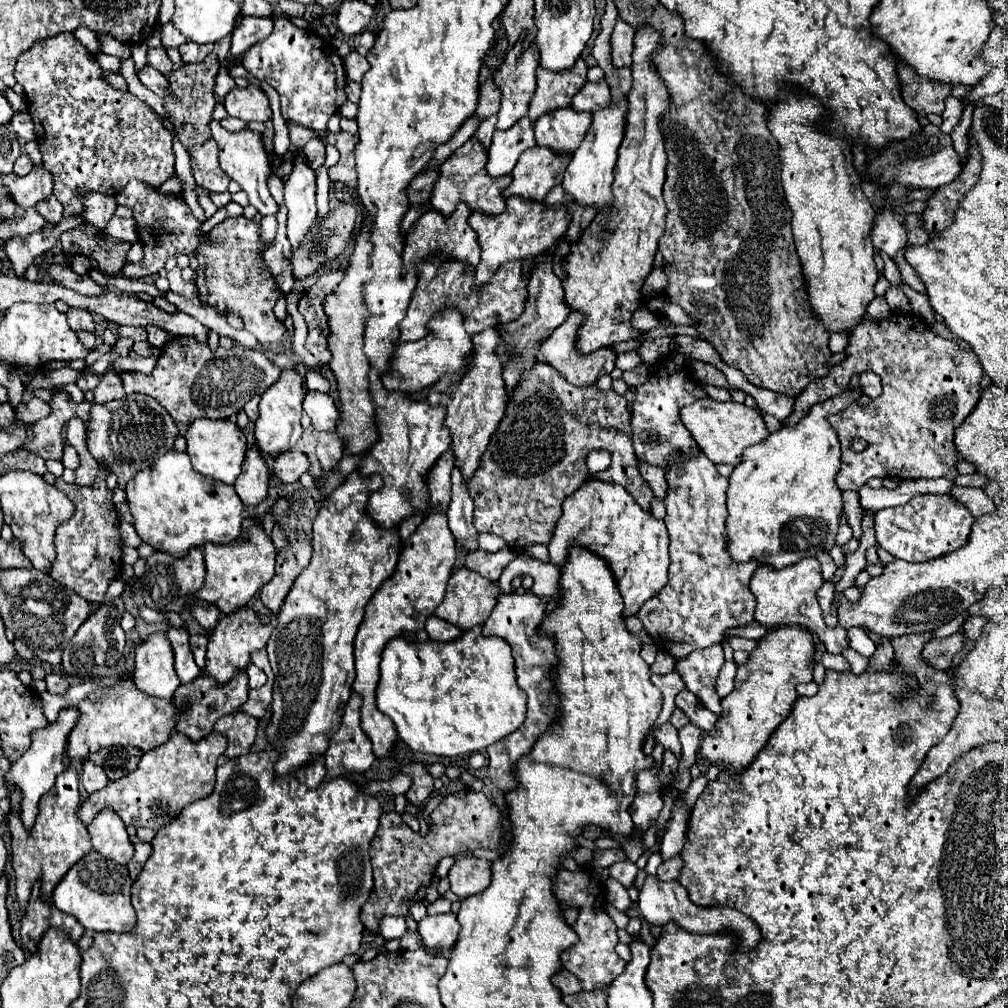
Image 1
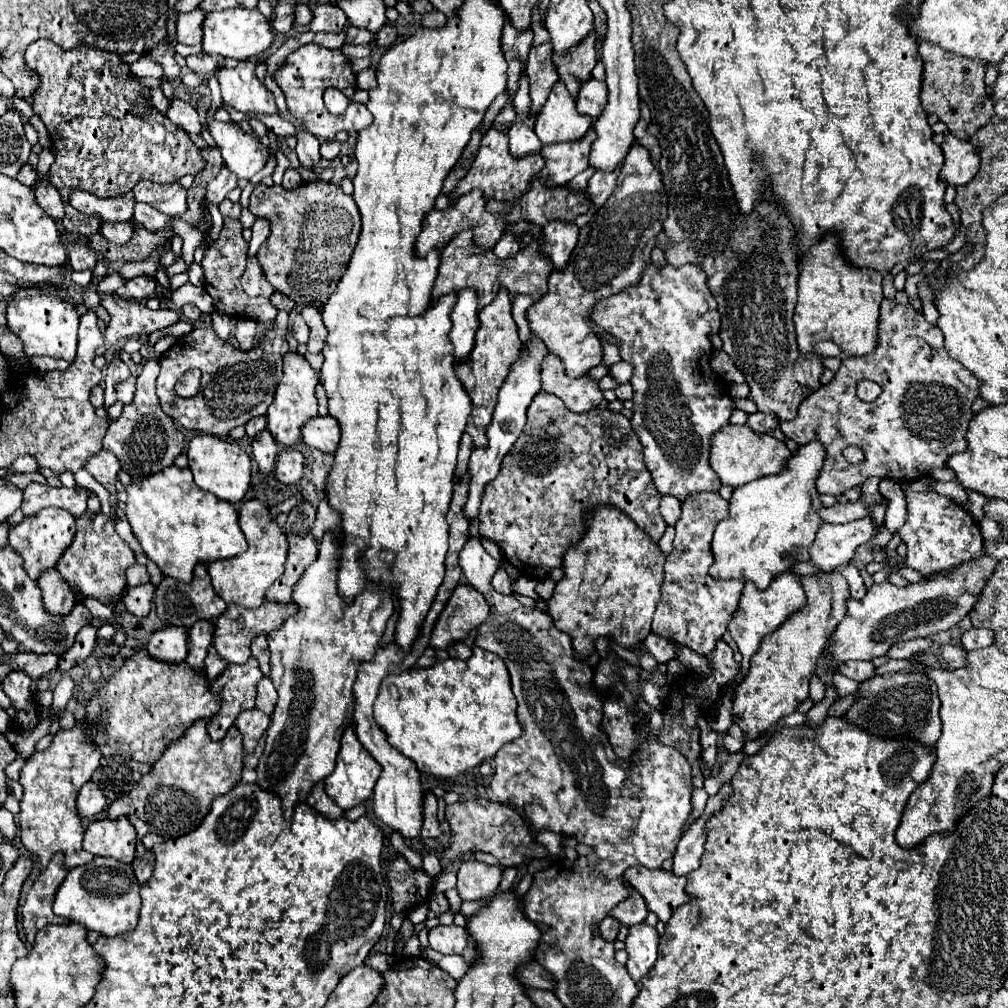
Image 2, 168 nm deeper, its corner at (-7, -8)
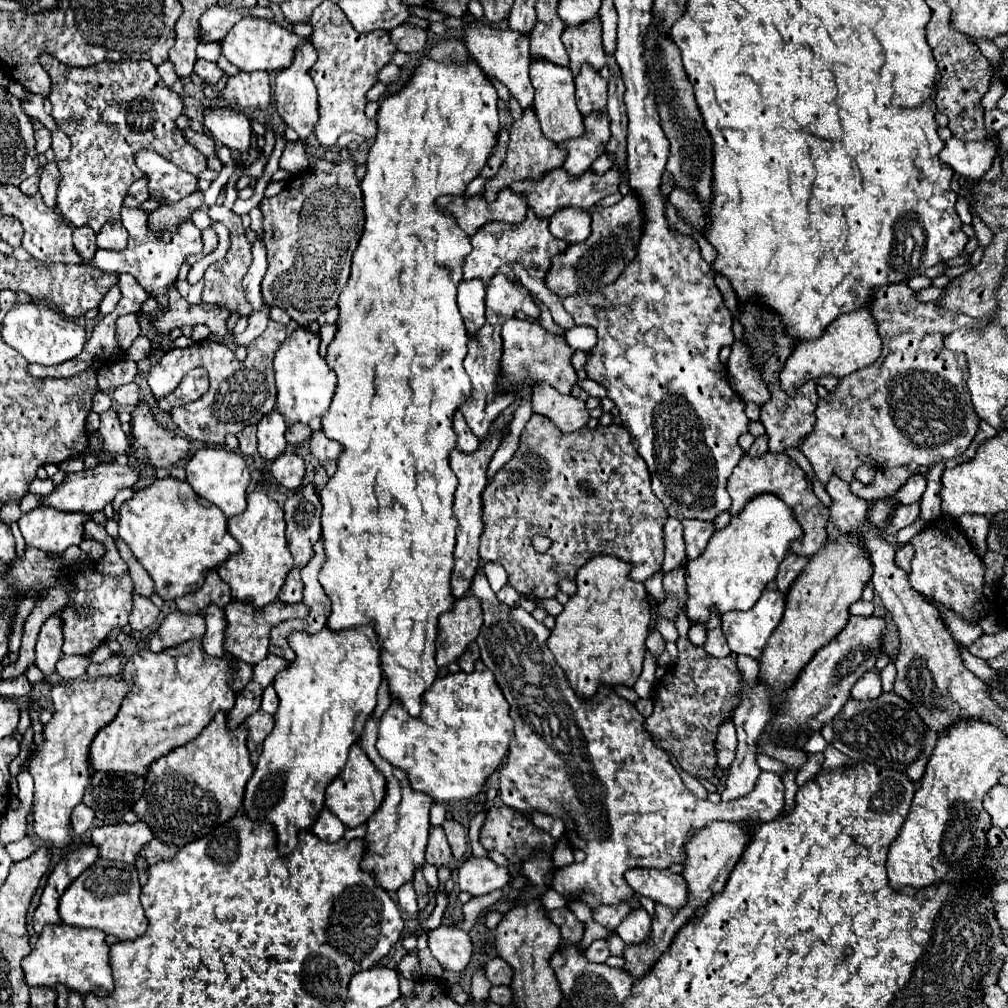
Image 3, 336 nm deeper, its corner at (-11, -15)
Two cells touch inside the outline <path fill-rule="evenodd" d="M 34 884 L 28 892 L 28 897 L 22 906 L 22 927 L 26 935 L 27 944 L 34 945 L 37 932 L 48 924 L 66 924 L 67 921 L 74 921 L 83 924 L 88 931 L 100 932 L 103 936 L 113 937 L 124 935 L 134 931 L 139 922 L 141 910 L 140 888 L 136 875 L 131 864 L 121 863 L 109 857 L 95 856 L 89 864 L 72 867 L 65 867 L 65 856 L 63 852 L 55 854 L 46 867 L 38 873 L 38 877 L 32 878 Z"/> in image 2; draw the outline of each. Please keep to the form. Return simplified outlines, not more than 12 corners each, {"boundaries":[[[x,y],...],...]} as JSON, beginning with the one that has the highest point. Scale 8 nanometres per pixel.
{"boundaries":[[[55,854],[32,878],[22,906],[27,944],[48,924],[66,924],[56,916],[56,891],[69,868]],[[95,856],[56,891],[56,916],[113,937],[134,931],[131,864]]]}

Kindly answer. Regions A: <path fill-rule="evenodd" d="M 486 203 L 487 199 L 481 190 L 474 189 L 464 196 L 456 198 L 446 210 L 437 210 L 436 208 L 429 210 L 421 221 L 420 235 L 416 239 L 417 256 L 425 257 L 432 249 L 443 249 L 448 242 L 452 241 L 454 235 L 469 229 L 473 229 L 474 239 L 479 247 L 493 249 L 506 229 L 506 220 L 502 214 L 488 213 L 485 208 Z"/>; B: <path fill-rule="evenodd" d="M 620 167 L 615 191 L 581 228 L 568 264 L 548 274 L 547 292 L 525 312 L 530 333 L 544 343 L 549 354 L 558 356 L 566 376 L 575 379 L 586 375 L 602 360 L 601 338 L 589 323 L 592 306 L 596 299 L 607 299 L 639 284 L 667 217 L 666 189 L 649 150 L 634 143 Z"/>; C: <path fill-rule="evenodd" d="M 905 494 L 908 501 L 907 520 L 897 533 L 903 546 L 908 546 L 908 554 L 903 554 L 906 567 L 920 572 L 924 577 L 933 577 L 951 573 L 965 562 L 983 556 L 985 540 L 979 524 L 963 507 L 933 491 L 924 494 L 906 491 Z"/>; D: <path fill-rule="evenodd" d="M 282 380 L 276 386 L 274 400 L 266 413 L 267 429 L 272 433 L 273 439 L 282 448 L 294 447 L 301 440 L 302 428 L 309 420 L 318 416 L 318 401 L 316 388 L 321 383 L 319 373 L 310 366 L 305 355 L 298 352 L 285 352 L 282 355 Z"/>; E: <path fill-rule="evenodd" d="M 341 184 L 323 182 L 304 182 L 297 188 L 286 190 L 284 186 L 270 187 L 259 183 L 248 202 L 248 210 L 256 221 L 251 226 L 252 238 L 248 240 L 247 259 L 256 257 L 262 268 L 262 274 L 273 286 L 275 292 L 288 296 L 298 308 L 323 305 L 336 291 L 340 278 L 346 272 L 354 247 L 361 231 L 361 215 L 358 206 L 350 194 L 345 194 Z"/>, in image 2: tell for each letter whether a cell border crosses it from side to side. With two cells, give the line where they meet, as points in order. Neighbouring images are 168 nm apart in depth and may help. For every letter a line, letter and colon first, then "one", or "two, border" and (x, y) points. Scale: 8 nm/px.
A: one
B: one
C: one
D: one
E: two, border (257, 219), (263, 218), (267, 221), (269, 232), (259, 245), (255, 256)

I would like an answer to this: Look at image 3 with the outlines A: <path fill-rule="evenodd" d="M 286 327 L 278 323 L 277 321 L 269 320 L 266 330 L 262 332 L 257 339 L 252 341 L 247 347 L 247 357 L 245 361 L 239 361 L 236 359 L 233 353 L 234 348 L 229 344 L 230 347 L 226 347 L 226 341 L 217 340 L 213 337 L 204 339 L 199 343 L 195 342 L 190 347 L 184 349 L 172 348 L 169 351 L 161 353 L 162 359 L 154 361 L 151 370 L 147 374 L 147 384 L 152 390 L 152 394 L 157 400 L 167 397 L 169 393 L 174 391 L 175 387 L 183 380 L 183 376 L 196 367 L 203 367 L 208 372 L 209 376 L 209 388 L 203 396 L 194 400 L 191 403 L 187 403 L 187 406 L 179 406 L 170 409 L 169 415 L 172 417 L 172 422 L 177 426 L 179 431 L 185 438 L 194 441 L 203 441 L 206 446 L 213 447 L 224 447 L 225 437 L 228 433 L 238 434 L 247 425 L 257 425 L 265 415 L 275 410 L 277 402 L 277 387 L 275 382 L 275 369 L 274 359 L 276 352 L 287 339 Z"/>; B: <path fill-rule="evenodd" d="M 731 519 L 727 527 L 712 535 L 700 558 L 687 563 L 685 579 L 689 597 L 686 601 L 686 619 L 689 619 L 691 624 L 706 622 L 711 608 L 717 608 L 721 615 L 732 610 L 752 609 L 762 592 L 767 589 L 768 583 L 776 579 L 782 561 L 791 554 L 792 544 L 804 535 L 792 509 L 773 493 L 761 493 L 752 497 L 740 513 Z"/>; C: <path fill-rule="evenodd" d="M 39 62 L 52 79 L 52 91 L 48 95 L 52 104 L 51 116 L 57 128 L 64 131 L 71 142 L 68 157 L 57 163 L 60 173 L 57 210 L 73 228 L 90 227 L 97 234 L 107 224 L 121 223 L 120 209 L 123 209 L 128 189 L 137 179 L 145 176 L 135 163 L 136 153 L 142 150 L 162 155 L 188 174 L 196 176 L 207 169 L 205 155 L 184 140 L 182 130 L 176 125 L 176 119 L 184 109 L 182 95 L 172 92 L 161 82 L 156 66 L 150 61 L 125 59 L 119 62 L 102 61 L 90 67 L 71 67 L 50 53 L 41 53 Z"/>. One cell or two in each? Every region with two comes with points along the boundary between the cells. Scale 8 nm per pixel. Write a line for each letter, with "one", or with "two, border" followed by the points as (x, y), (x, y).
A: one
B: one
C: one

